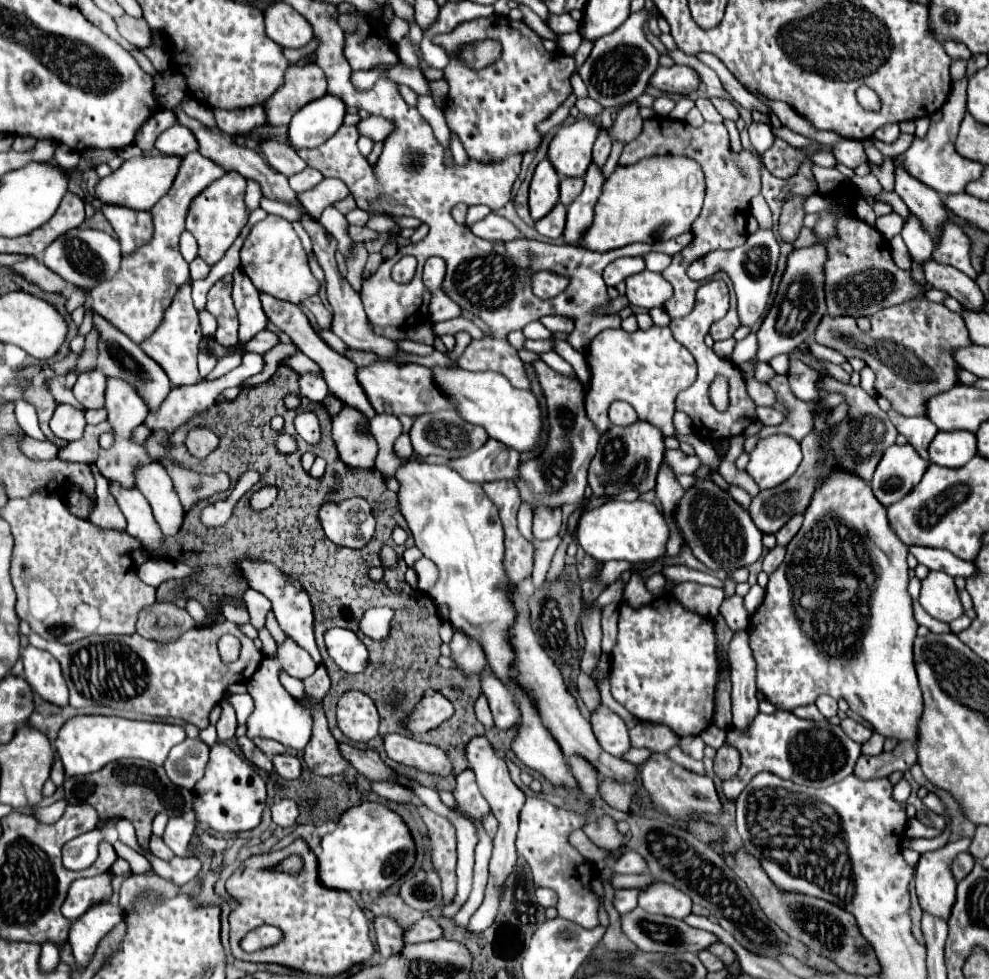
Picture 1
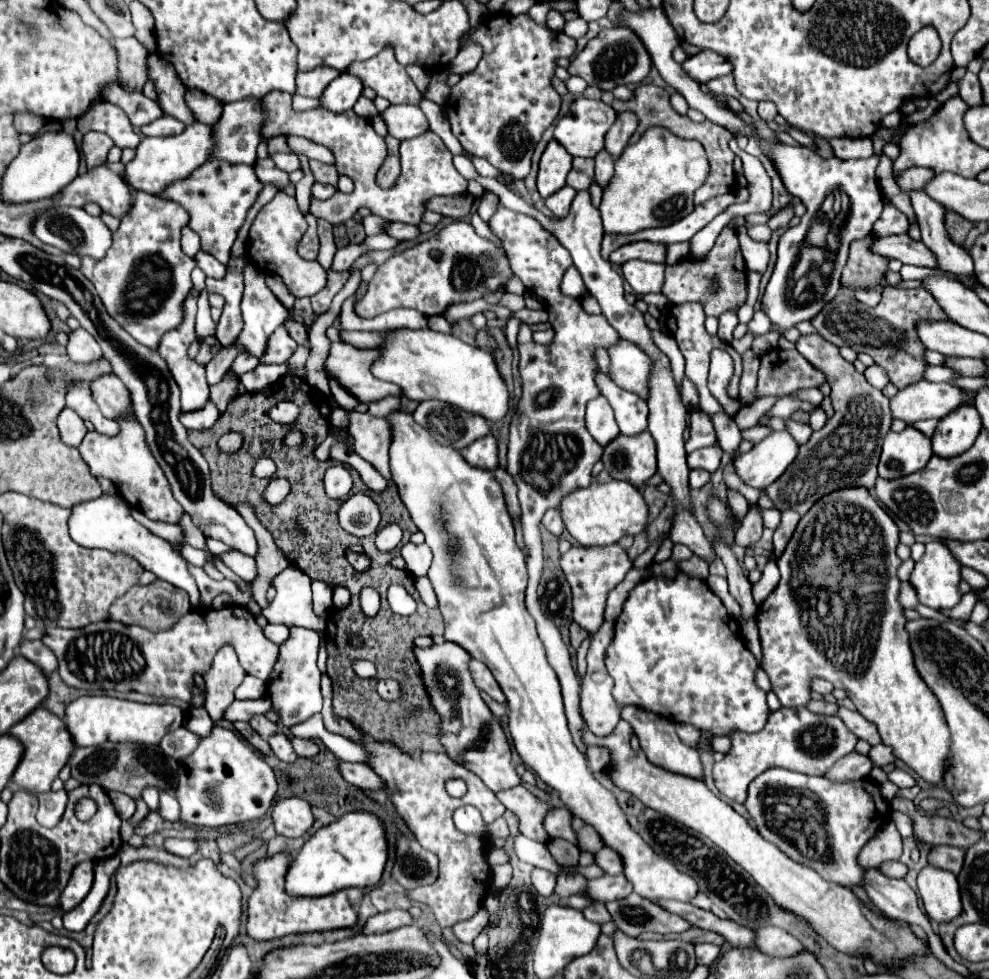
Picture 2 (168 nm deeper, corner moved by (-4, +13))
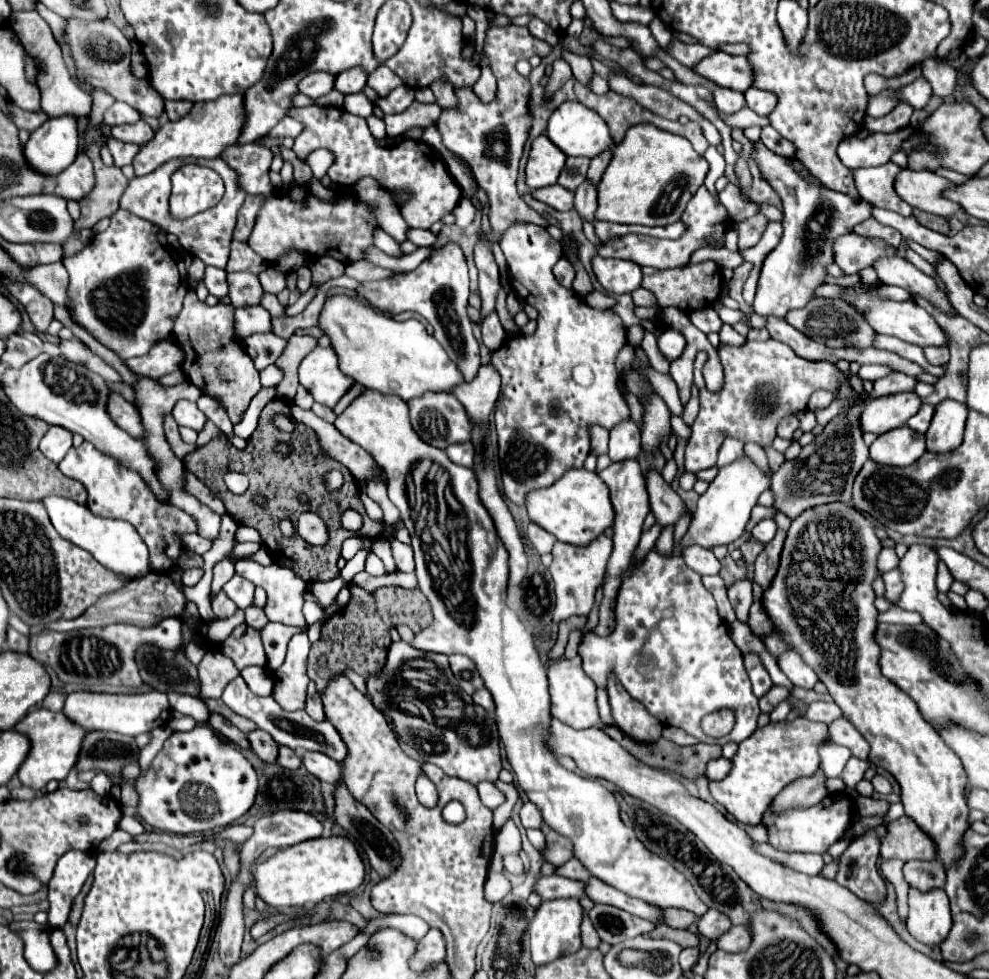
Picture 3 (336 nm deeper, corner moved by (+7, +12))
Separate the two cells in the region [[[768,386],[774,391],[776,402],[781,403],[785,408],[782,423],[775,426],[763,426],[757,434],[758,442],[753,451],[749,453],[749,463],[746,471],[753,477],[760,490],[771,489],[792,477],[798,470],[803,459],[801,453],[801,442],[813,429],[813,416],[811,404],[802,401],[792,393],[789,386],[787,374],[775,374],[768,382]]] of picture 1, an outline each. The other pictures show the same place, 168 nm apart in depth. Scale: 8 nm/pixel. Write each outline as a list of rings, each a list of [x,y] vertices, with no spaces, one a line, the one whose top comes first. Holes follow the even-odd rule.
[[[775,374],[767,384],[774,391],[776,402],[785,408],[784,419],[779,425],[761,427],[757,437],[764,439],[770,435],[783,434],[802,442],[813,429],[811,404],[792,393],[787,374]]]
[[[774,434],[758,438],[746,471],[760,490],[771,489],[792,477],[802,459],[801,442],[790,435]]]

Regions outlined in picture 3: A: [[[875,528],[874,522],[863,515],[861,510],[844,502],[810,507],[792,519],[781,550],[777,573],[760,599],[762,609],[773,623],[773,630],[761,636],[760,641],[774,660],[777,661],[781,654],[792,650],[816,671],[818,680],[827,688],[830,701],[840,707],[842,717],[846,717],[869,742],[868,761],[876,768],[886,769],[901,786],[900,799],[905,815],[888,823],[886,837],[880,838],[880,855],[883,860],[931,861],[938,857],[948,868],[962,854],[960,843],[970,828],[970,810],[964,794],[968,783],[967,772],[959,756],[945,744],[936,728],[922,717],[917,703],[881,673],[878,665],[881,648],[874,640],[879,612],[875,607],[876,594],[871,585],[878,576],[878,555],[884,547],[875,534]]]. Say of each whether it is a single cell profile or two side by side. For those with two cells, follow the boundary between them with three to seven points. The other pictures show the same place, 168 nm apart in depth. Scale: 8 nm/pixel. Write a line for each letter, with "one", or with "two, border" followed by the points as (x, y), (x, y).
A: two, border (905, 815), (907, 814), (932, 839), (936, 846), (937, 856)

